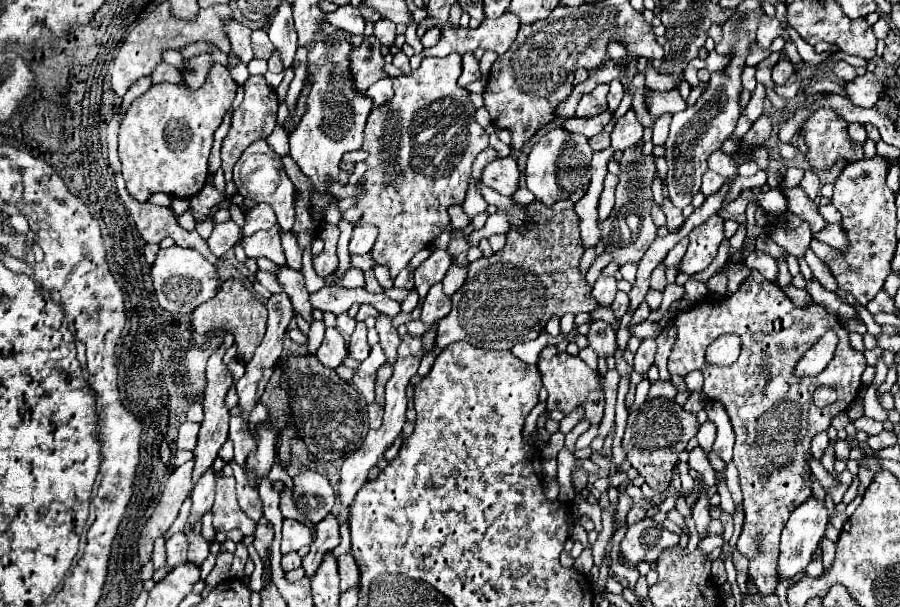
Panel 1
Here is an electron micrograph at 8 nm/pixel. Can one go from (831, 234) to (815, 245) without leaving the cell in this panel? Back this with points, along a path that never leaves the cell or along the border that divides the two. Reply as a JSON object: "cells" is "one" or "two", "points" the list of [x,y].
{"cells":"two","points":[[813,237],[814,239],[821,241],[822,243],[826,243],[826,245],[829,245],[830,247],[835,247],[836,249],[840,250]]}

